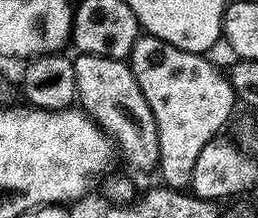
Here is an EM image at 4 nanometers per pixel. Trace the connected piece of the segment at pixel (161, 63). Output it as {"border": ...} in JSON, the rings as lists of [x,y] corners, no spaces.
{"border":[[[141,35],[134,43],[130,64],[132,74],[142,87],[142,95],[146,95],[146,103],[150,103],[150,111],[154,115],[154,123],[158,131],[158,151],[160,152],[160,163],[158,174],[165,186],[169,189],[187,190],[192,183],[192,172],[194,162],[198,160],[198,154],[206,143],[210,143],[217,136],[216,133],[232,117],[232,112],[238,106],[238,98],[231,80],[220,74],[216,65],[208,62],[207,56],[182,51],[170,43],[166,43],[157,37]]]}

